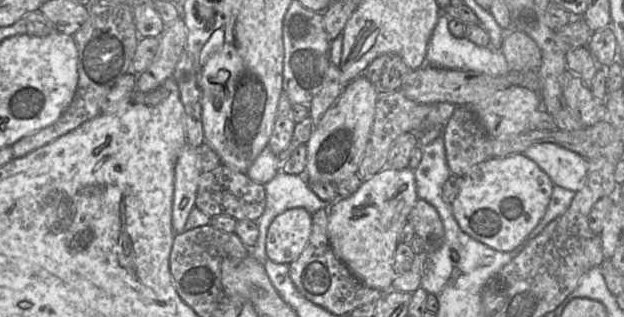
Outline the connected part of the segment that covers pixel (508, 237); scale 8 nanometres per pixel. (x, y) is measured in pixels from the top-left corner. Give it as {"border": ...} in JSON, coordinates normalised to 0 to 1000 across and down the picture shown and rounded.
{"border":[[[840,483],[782,498],[742,555],[724,666],[742,732],[782,779],[817,795],[830,779],[872,681],[888,580]]]}

